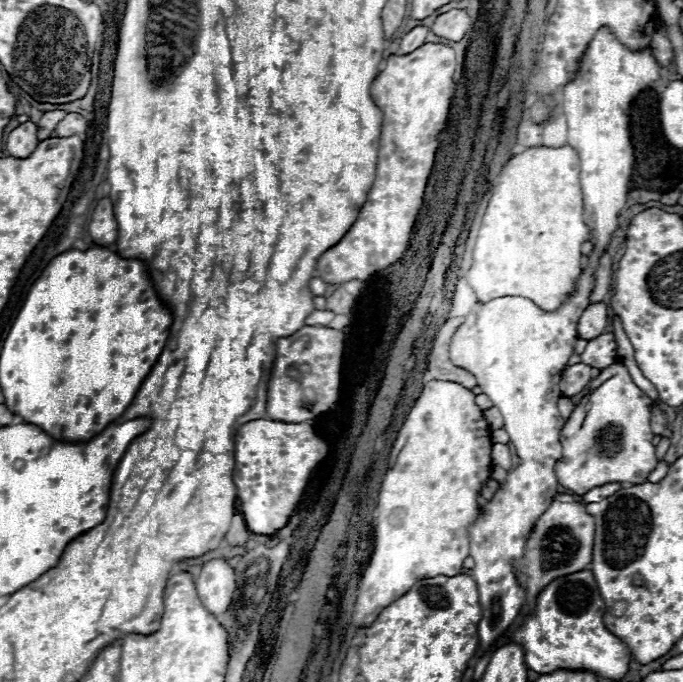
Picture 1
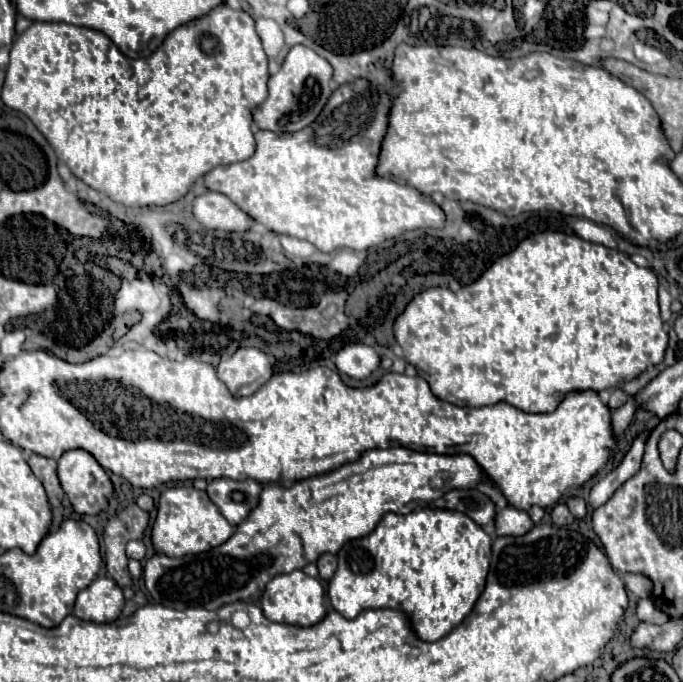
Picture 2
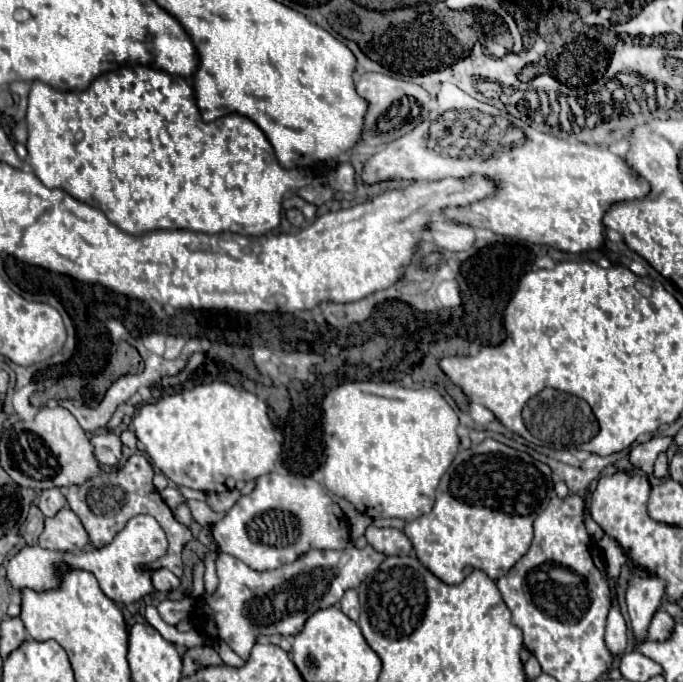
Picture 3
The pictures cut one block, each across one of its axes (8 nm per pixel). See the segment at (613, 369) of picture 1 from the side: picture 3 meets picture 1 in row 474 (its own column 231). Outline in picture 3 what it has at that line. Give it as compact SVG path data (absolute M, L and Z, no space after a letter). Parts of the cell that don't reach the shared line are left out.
M366 544L364 548L356 548L356 546L348 546L346 550L308 550L302 558L280 566L276 570L270 572L256 572L250 566L246 566L244 562L240 562L238 558L220 552L218 560L216 560L216 572L218 572L218 590L212 596L206 596L198 602L198 614L214 614L214 620L204 620L202 618L202 628L204 632L208 632L210 636L220 636L224 642L230 644L230 648L242 658L248 660L250 650L254 646L254 642L262 636L268 638L272 634L282 634L282 636L296 636L304 622L322 608L334 606L340 602L342 594L348 588L358 588L362 584L362 580L366 578L368 572L376 570L382 560L386 556L378 554L370 544Z

